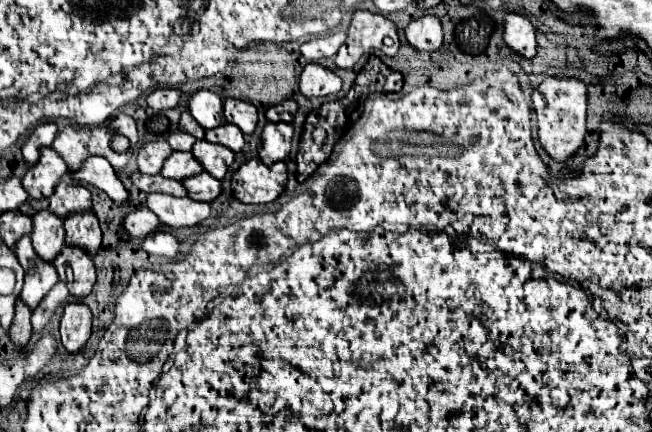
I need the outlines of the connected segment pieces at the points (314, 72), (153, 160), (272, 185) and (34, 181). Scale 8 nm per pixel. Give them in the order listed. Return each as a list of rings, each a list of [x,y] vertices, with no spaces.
[[[308,63],[304,67],[304,71],[300,73],[300,91],[306,97],[320,97],[320,95],[330,95],[330,93],[338,93],[342,87],[340,77],[320,65],[320,63]]]
[[[156,139],[140,147],[138,151],[138,167],[142,173],[156,175],[162,171],[164,161],[172,155],[172,147],[166,139]]]
[[[250,159],[234,173],[232,189],[242,203],[270,203],[284,191],[286,179],[286,163],[268,167],[260,159]]]
[[[44,147],[38,163],[22,177],[22,187],[32,199],[46,199],[52,195],[66,171],[66,163],[58,157],[58,153],[52,147]]]

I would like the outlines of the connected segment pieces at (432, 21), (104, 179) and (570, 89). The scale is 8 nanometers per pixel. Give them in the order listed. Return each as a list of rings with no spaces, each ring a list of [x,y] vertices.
[[[424,15],[406,27],[406,39],[418,51],[434,51],[442,45],[442,23],[434,15]]]
[[[104,157],[88,159],[88,163],[84,163],[84,167],[80,167],[80,171],[76,171],[74,179],[86,181],[86,183],[102,189],[104,193],[108,193],[108,197],[118,207],[124,207],[130,201],[128,189],[122,185],[122,181],[118,179],[116,171],[112,169],[112,165]]]
[[[546,77],[532,93],[532,105],[538,119],[538,137],[544,149],[558,161],[566,161],[578,151],[586,135],[588,87],[578,77]]]

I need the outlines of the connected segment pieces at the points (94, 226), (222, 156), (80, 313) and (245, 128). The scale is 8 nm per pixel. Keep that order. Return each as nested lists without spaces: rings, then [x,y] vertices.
[[[92,211],[68,215],[68,219],[64,219],[64,229],[66,229],[66,245],[80,247],[90,255],[98,251],[102,233],[98,227],[98,219]]]
[[[204,139],[194,143],[192,153],[204,165],[204,169],[216,179],[224,179],[228,167],[234,161],[234,151],[230,151],[224,145],[216,145],[216,143],[204,141]]]
[[[70,303],[64,307],[64,317],[60,321],[62,345],[68,353],[78,353],[86,341],[90,339],[92,329],[92,313],[86,305]]]
[[[232,97],[224,101],[224,117],[228,123],[240,127],[242,133],[252,133],[256,129],[256,123],[258,123],[256,107],[248,101],[232,99]]]

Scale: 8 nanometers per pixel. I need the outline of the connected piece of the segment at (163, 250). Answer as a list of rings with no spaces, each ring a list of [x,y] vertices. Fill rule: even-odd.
[[[166,231],[148,235],[148,239],[144,239],[144,243],[142,243],[142,249],[150,255],[160,255],[160,257],[168,257],[168,259],[176,259],[180,255],[180,245],[178,245],[176,237]]]

